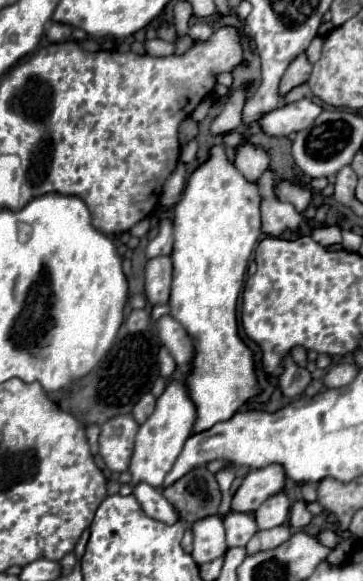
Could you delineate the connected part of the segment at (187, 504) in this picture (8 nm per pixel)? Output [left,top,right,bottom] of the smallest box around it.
[162,466,222,524]

